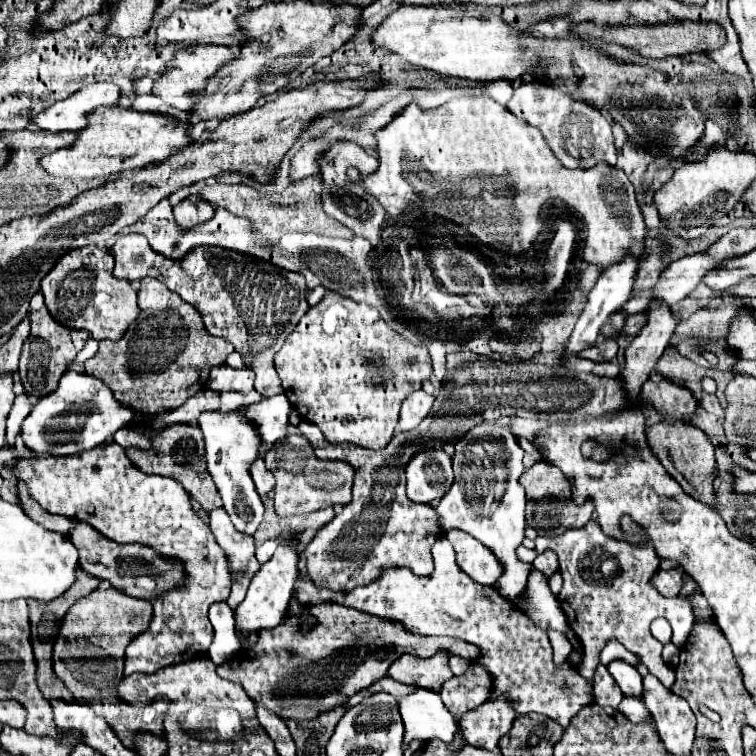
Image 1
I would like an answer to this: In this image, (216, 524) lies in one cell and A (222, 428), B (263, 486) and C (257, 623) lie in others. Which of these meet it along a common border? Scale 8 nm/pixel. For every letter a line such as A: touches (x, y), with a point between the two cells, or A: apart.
A: touches (233, 524)
B: apart
C: touches (248, 588)

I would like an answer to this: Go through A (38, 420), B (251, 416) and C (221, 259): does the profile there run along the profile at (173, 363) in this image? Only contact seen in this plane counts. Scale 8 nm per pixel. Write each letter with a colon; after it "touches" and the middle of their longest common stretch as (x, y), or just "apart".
A: touches (109, 390)
B: apart
C: touches (194, 307)

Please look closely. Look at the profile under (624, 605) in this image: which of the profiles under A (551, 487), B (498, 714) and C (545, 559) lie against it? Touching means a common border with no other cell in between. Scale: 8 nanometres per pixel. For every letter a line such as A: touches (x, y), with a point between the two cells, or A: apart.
A: touches (565, 531)
B: apart
C: touches (557, 558)

